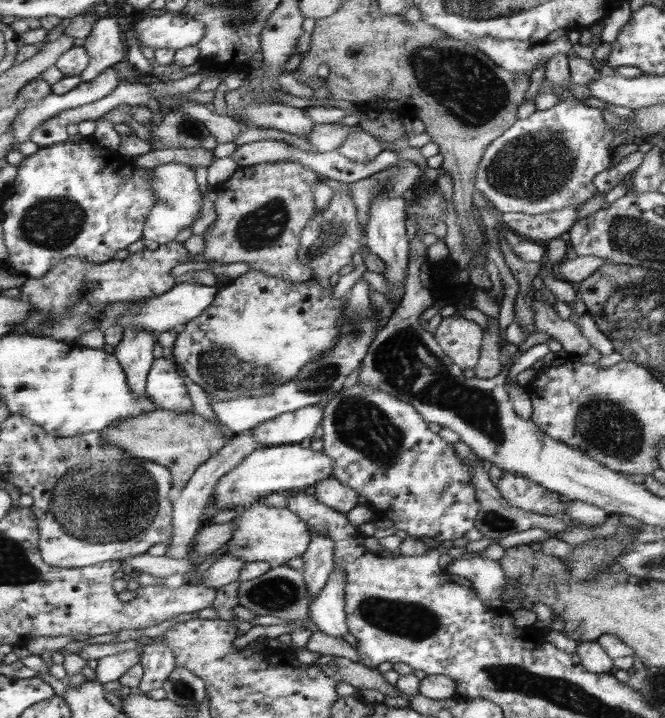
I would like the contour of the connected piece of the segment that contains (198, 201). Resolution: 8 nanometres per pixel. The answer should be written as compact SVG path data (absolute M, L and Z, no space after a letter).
M170 163L151 169L151 188L155 194L155 205L151 208L151 215L147 219L146 228L143 230L143 238L166 245L176 238L178 232L184 228L190 229L196 219L200 217L202 210L202 192L196 184L194 170L188 168L188 164Z

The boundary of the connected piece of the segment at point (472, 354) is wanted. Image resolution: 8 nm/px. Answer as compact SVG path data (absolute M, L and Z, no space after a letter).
M477 323L440 324L434 335L446 354L464 370L478 365L484 331Z

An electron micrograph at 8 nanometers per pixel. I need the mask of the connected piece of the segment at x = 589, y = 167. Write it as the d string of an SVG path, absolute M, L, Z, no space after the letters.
M555 54L546 61L545 80L554 85L553 94L560 98L560 102L549 110L537 110L531 117L518 120L502 137L488 146L483 161L479 163L475 188L486 200L490 200L489 204L503 214L542 215L566 209L568 206L579 206L597 194L593 178L610 168L610 146L614 142L614 133L610 130L610 125L604 122L598 108L582 104L568 90L562 88L571 82L569 60L570 55Z

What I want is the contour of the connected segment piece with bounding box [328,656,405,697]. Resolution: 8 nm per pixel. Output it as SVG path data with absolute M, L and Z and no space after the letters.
M334 656L328 659L337 672L338 680L348 682L358 689L372 688L384 696L404 697L398 688L390 684L388 680L377 669L371 669L358 661L353 661L342 656Z

